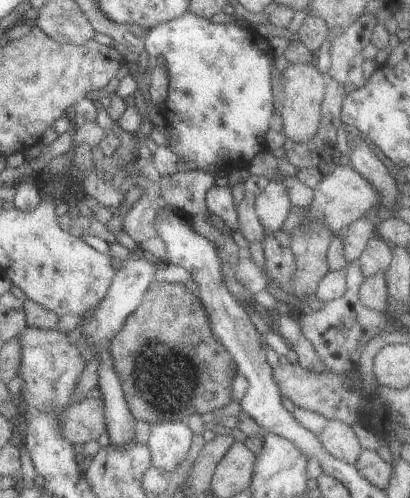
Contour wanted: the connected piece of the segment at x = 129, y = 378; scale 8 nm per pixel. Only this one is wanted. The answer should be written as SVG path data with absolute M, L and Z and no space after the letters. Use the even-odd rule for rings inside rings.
M153 281L145 290L137 308L111 337L108 351L124 399L135 421L184 423L192 414L214 412L230 402L230 384L236 375L236 364L211 332L207 313L200 300L185 290L181 283Z

